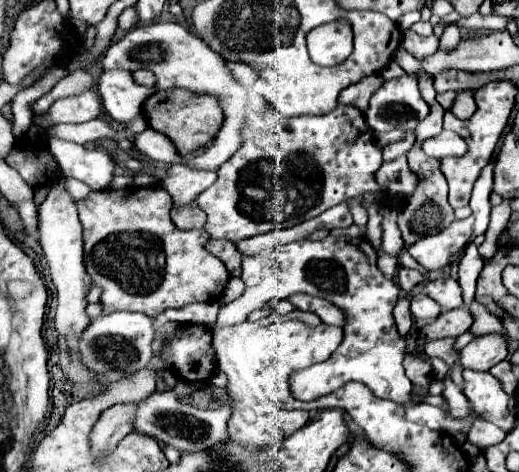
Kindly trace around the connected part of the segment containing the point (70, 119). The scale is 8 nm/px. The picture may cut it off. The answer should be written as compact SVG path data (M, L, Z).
M87 89L79 95L57 99L43 117L35 119L35 123L39 127L47 127L53 123L85 123L97 119L101 111L101 97L97 89Z

